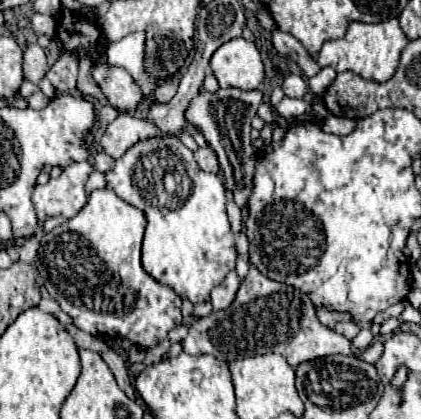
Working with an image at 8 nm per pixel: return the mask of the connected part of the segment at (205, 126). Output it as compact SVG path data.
M201 89L195 99L191 99L191 107L187 107L187 119L195 125L209 147L215 151L219 165L225 173L225 187L233 191L235 203L239 209L247 209L253 177L255 177L255 163L257 151L251 145L251 119L257 115L257 107L261 105L263 93L261 91L243 91L243 89L219 89L215 93Z

